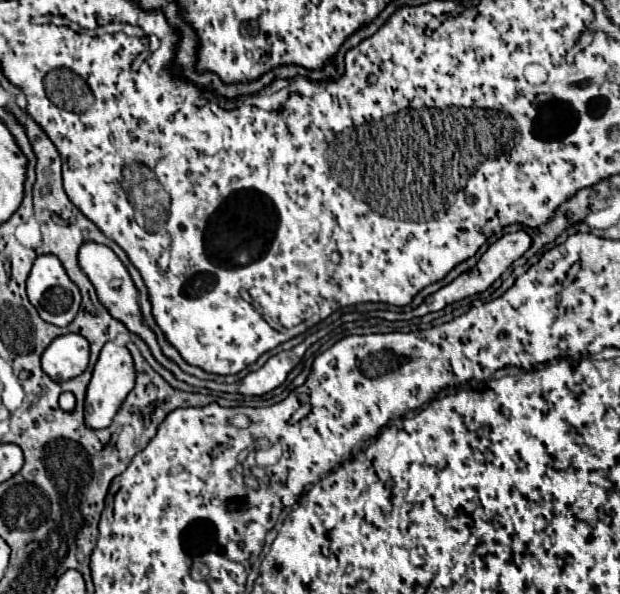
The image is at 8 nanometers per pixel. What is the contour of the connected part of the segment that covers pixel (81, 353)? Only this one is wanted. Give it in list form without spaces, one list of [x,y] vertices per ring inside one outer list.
[[[77,333],[57,337],[41,355],[43,371],[57,383],[81,375],[89,365],[89,343]]]

